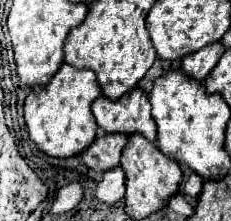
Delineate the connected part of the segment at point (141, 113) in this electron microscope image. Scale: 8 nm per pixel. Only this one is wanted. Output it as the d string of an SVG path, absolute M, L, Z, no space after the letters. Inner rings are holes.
M135 88L113 102L99 96L93 106L93 116L97 126L109 134L141 134L149 142L155 142L155 122L151 116L151 104L143 90Z

